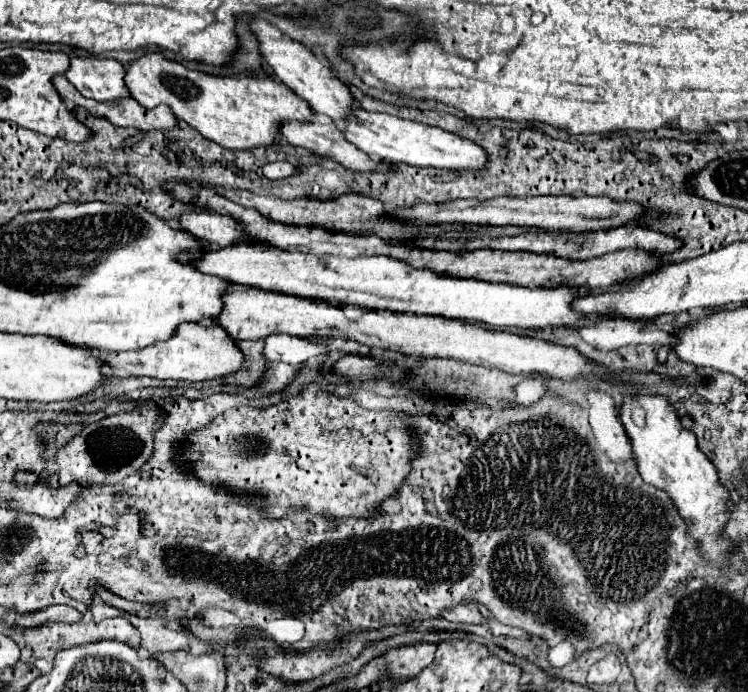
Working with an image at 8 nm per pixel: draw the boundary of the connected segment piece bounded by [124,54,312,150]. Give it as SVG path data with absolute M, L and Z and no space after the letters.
M144 54L138 60L134 60L124 76L126 88L130 90L130 96L144 108L154 108L158 104L166 104L176 118L190 124L194 130L198 130L206 140L216 142L218 146L230 148L230 150L252 150L256 146L270 146L274 138L278 136L278 126L284 120L310 120L312 110L306 106L302 98L298 98L288 86L278 82L276 78L268 74L252 74L252 72L240 72L234 76L214 76L204 74L198 70L190 70L180 62L168 60L162 54Z

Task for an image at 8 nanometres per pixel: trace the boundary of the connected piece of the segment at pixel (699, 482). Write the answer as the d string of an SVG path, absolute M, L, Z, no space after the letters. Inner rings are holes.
M624 396L620 420L630 438L632 456L644 482L666 490L680 514L692 522L688 534L700 542L700 550L716 566L726 564L732 542L724 540L720 530L728 522L728 492L718 484L718 474L708 458L698 450L692 430L680 424L676 408L666 396Z

